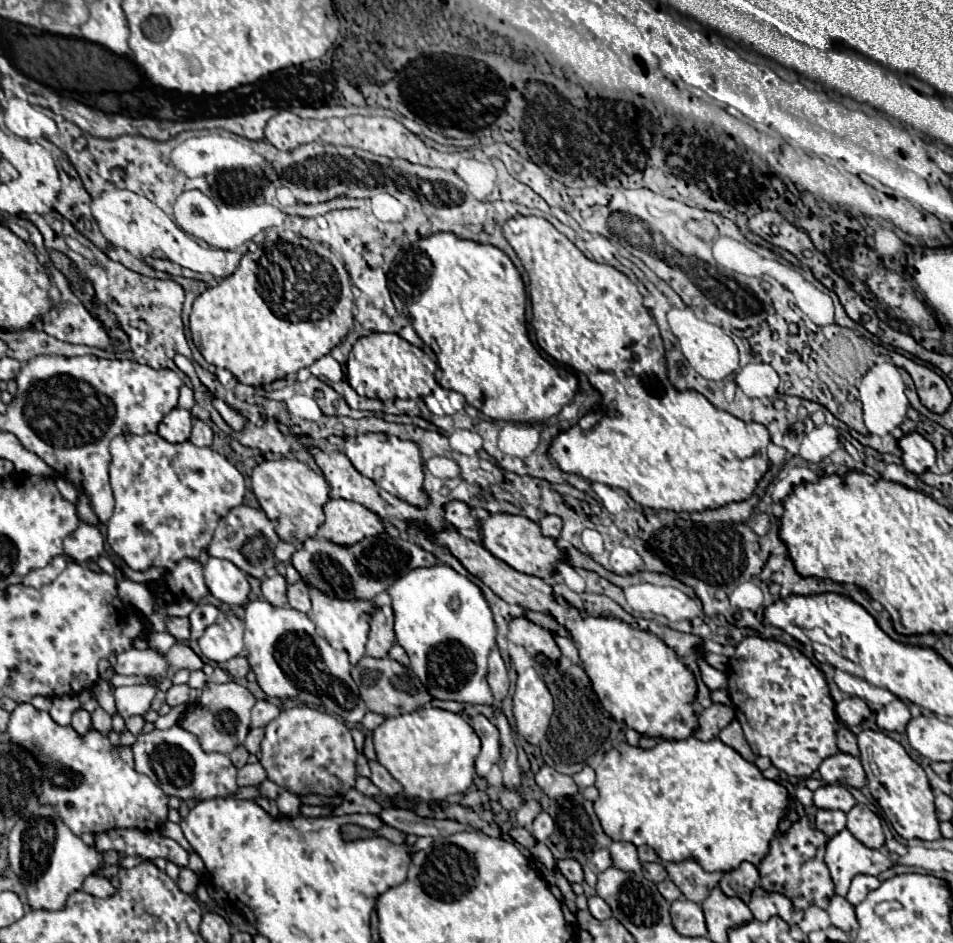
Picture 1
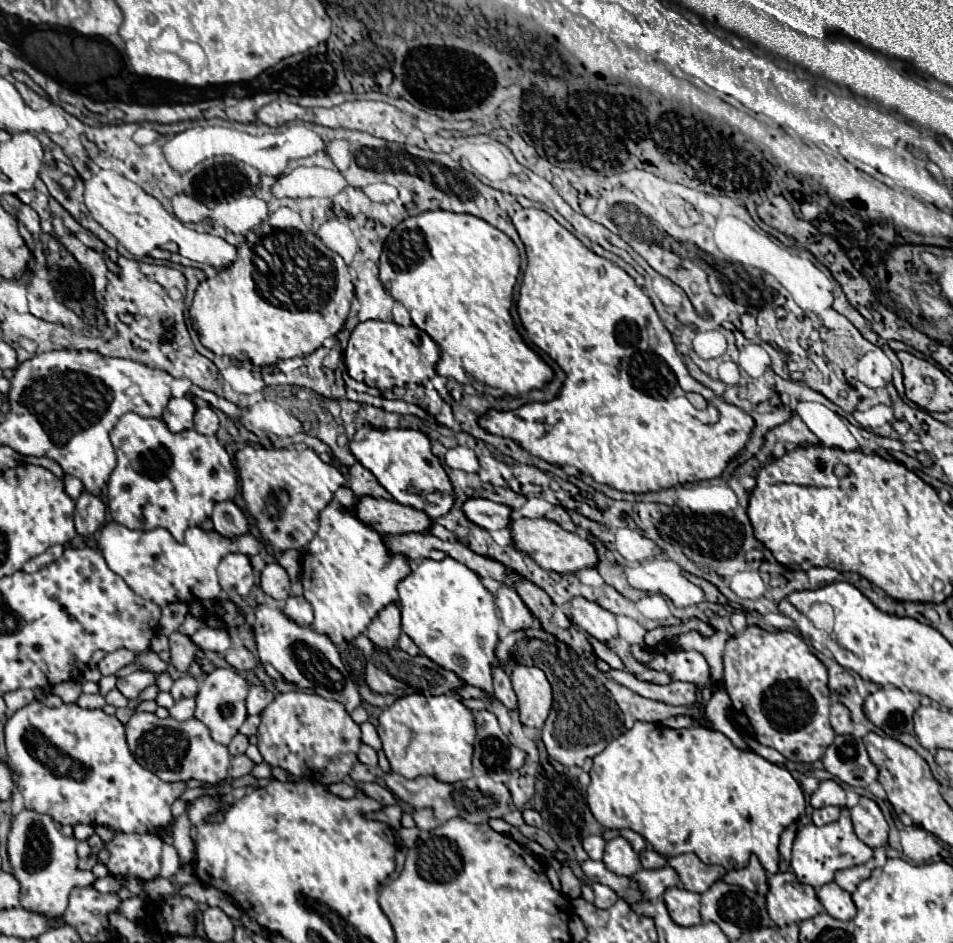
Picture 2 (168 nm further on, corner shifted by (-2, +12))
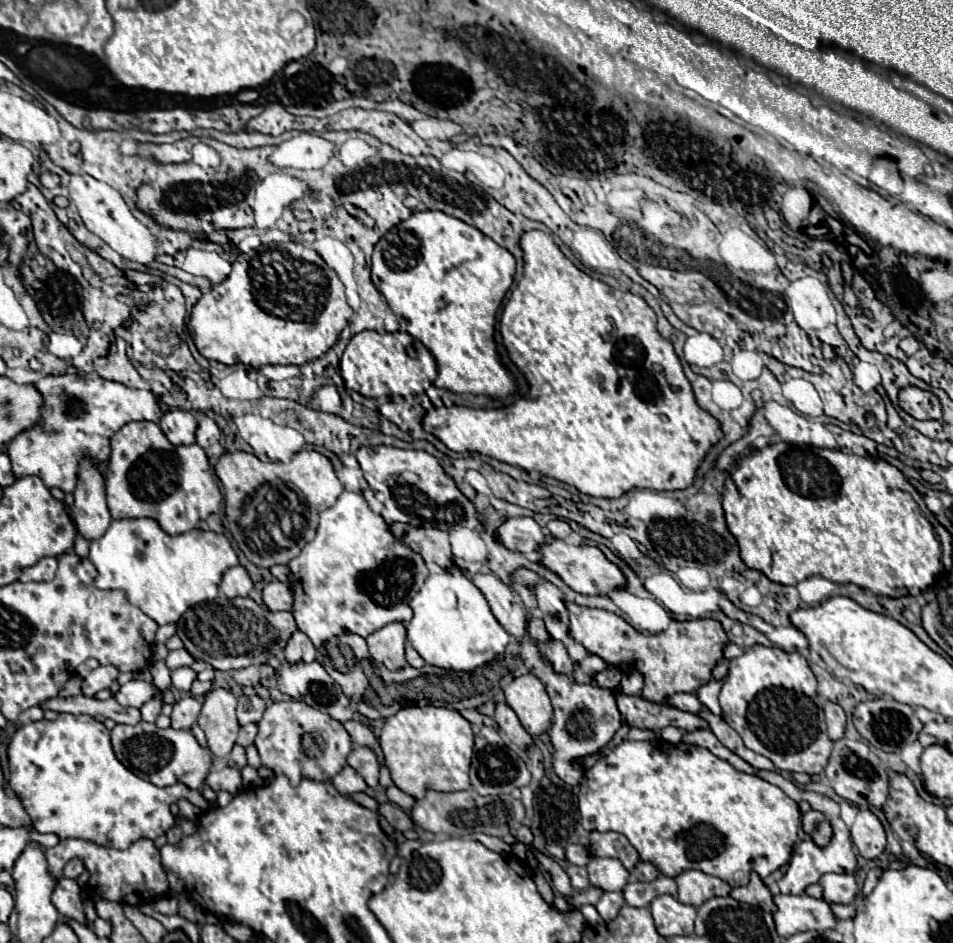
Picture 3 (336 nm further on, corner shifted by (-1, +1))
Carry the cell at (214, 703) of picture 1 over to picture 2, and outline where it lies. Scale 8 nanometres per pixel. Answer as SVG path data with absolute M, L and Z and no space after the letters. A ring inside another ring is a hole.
M216 668L212 674L208 674L202 684L200 692L196 696L196 712L194 718L204 722L210 730L210 736L220 742L228 744L232 736L238 732L242 722L246 720L246 696L248 696L248 682L242 678L236 670L226 670L226 668Z

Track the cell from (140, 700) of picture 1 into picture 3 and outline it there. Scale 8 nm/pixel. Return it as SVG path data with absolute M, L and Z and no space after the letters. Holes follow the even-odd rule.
M129 681L125 685L121 685L121 689L115 693L115 701L123 707L141 707L143 703L147 703L153 697L155 689L151 683L147 681Z

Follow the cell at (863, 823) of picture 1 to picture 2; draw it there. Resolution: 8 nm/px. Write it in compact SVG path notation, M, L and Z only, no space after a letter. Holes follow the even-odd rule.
M862 796L858 806L850 808L850 814L854 830L864 844L876 848L888 840L888 822L874 800Z

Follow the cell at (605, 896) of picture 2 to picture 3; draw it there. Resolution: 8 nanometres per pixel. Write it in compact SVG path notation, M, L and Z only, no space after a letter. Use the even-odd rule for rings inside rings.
M615 891L615 893L603 893L599 903L595 905L595 909L599 911L599 915L605 919L605 921L611 921L617 917L619 909L625 905L625 899L623 899L623 893L621 891Z

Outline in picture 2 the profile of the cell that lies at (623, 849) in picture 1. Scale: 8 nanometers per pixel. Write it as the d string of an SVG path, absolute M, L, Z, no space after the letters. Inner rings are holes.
M616 836L608 840L602 860L608 866L608 870L622 874L622 876L632 876L640 870L640 858L624 836Z

